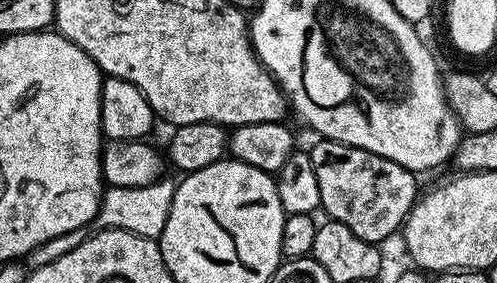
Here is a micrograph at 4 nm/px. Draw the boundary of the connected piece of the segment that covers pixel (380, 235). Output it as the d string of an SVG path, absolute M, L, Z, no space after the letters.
M326 139L316 142L309 152L321 191L322 212L327 212L330 220L345 223L353 235L372 243L383 243L394 233L396 236L417 200L416 174L401 167L401 163L393 163L393 159L373 155L373 151L361 147Z

